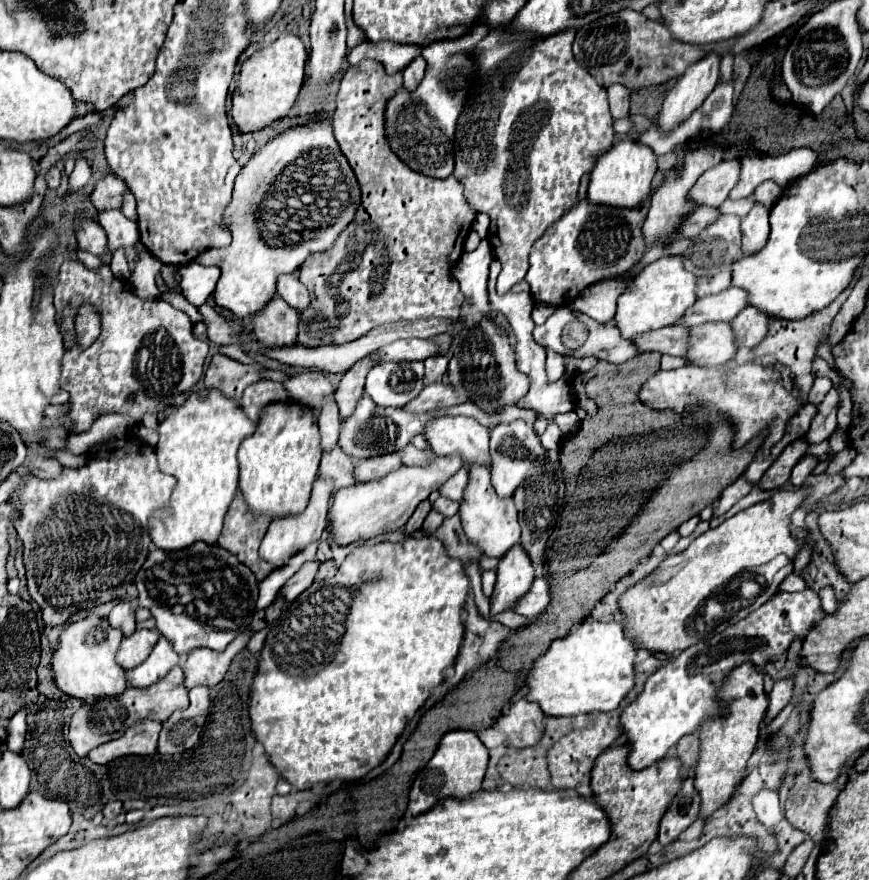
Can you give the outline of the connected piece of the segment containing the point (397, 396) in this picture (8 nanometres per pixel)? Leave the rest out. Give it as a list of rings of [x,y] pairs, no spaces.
[[[380,362],[366,376],[366,394],[376,406],[404,406],[422,388],[422,362]]]

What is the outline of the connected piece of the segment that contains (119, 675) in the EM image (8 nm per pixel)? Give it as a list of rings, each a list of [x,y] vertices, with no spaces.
[[[92,614],[86,618],[70,620],[60,636],[60,646],[52,658],[56,686],[78,700],[96,700],[124,692],[128,688],[126,670],[120,668],[120,664],[116,662],[116,652],[122,638],[122,632],[108,626],[106,618],[98,618]]]

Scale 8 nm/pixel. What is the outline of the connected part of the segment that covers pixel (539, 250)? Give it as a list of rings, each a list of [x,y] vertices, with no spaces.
[[[580,200],[578,206],[554,222],[532,248],[526,282],[530,284],[534,300],[538,304],[564,306],[570,304],[590,284],[628,272],[644,250],[644,238],[640,230],[646,214],[646,204],[636,210],[618,210]]]

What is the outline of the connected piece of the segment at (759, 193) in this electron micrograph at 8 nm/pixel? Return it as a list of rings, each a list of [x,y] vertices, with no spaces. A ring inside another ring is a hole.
[[[762,182],[762,184],[756,188],[756,192],[754,192],[754,200],[770,210],[770,208],[778,202],[780,194],[782,194],[780,186],[776,186],[774,182]]]

